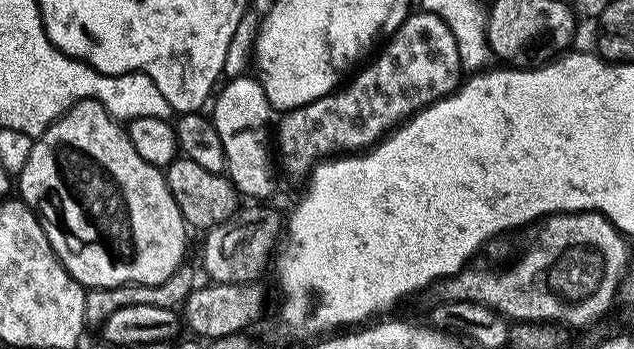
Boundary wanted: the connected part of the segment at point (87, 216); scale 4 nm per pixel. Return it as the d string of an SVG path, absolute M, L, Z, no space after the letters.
M84 98L81 102L77 102L66 114L62 114L56 122L50 124L41 137L34 141L31 154L19 173L19 190L20 186L20 201L31 207L33 213L37 215L37 219L41 221L41 227L51 248L57 253L57 258L67 268L69 275L86 288L126 284L158 286L163 284L163 280L171 277L186 261L185 230L187 231L187 223L179 212L179 204L175 204L175 196L171 196L171 188L167 188L167 180L162 167L147 164L147 160L143 160L143 156L139 156L139 152L135 152L135 144L131 144L128 129L118 119L112 118L103 108L103 104L99 104L93 98Z

